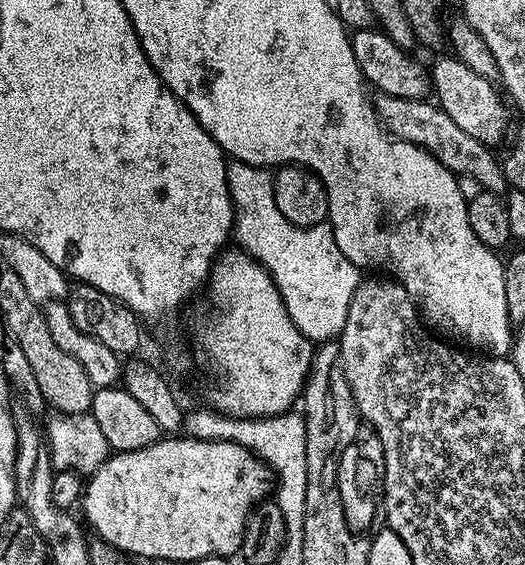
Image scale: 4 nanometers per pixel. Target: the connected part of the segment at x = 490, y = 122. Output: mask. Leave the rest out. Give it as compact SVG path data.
M447 55L438 57L430 64L430 88L434 96L436 92L435 103L443 112L450 114L450 118L454 118L454 123L466 130L470 138L478 138L478 142L496 146L508 132L509 105L501 89L493 81L474 74L474 70L470 70L470 66L456 59L455 55Z

